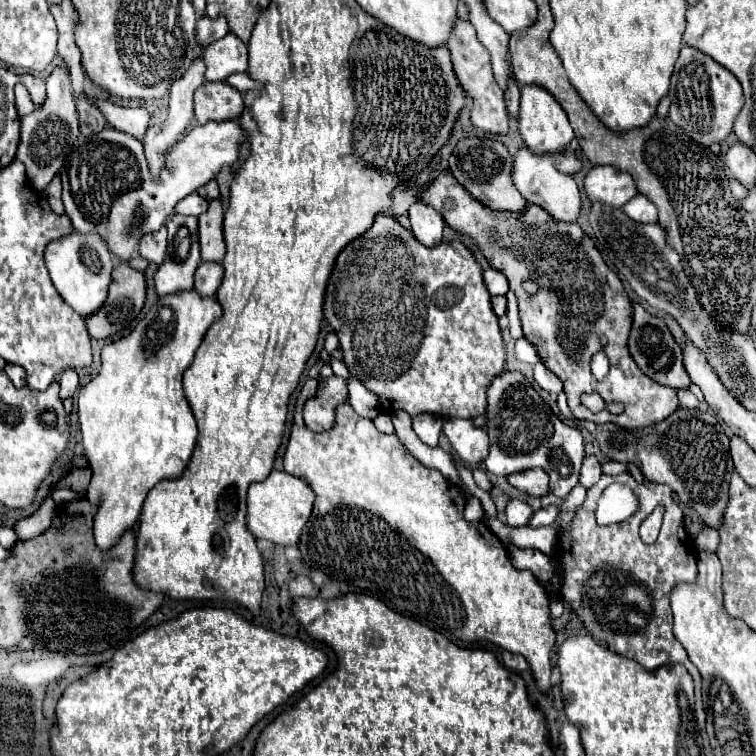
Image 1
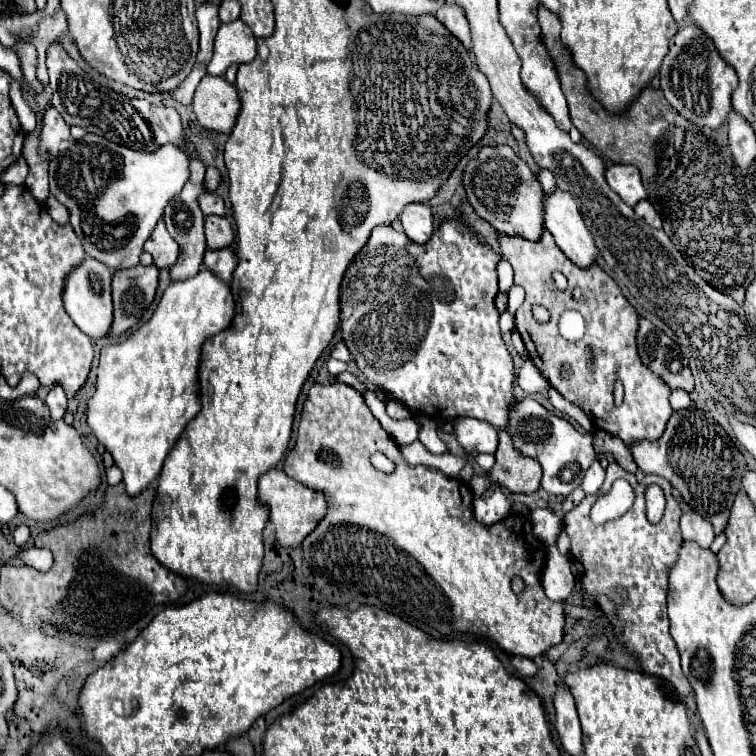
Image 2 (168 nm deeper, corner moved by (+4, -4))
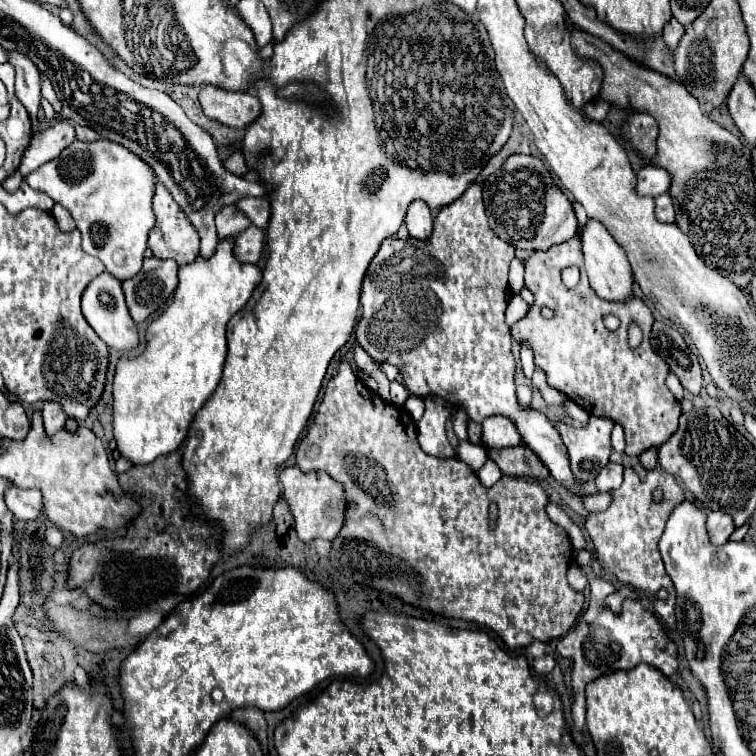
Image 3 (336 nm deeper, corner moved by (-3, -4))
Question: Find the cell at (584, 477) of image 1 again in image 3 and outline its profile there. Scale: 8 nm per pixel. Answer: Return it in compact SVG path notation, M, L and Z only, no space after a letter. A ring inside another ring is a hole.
M609 463L607 467L603 467L597 475L597 487L599 491L611 491L611 489L617 489L623 481L623 465L619 463Z

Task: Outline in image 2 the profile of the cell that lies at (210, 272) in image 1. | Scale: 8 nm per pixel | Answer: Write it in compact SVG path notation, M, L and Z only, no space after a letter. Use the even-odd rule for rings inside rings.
M224 247L218 251L206 251L204 253L204 267L212 271L220 281L230 283L232 269L236 267L236 257L232 253L232 247Z

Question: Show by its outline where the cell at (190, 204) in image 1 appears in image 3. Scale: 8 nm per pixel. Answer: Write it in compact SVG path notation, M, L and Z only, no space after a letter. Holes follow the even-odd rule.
M245 197L243 201L235 203L237 209L243 209L243 213L247 213L247 217L251 219L253 225L265 229L269 223L269 215L271 215L271 203L267 199L255 199L255 197Z

